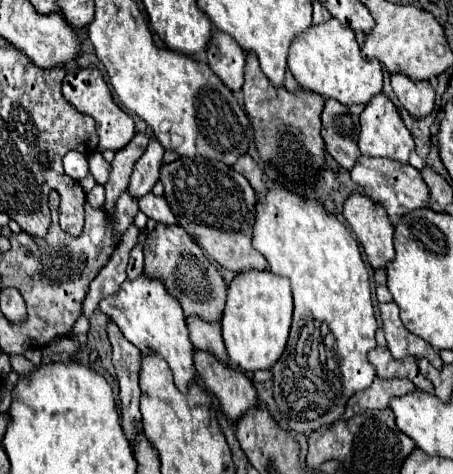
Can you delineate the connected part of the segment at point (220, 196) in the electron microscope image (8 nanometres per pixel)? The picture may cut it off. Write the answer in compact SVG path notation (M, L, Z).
M178 158L160 168L164 198L176 216L176 224L206 250L216 264L232 272L266 270L266 258L252 248L252 228L256 222L256 194L248 180L222 162L208 158Z

